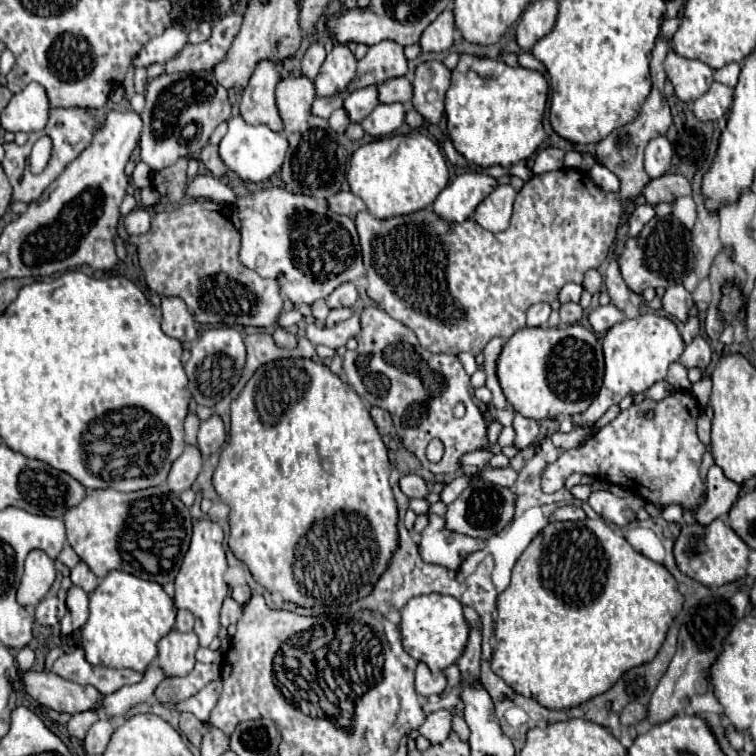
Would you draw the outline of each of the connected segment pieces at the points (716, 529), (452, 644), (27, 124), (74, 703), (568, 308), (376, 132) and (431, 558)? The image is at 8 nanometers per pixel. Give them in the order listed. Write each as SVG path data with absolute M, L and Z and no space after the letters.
M715 519L709 525L701 525L697 521L691 525L689 523L681 525L681 533L675 541L673 555L681 573L709 589L717 589L725 583L745 577L749 549L747 543L723 519Z
M419 595L409 599L409 603L401 609L401 639L403 649L417 661L425 663L431 671L443 671L449 665L453 665L467 643L469 637L469 625L463 617L461 603L449 595Z
M29 83L21 93L15 93L9 105L1 113L1 125L5 131L39 131L49 121L47 91L39 83Z
M19 671L19 679L39 705L61 713L73 715L101 705L99 691L93 685L79 685L51 671Z
M565 303L565 305L561 305L559 315L561 315L563 325L573 325L573 323L577 323L581 319L583 309L581 309L579 303Z
M381 103L363 121L363 129L373 137L383 137L397 131L405 121L405 107L401 103Z
M429 515L429 525L421 531L419 553L425 563L437 563L457 571L465 553L483 547L481 539L469 539L453 531L441 531L443 517Z

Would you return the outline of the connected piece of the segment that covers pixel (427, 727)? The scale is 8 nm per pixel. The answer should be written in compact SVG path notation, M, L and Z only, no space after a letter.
M441 711L439 715L427 715L425 723L419 727L419 735L423 735L425 739L431 741L431 745L443 743L449 737L451 731L451 711Z

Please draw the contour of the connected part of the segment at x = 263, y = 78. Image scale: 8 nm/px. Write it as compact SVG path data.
M263 61L257 65L255 73L251 75L249 85L243 89L241 95L241 117L249 125L267 125L273 131L283 129L283 121L279 117L277 105L275 105L275 85L277 85L279 73L277 65L273 61Z

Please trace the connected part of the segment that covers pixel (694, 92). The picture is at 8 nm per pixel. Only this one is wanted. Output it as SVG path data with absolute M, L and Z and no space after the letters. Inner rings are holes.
M675 51L667 53L665 73L675 87L675 95L685 103L699 99L709 89L709 83L713 83L713 69L709 65L697 59L685 59Z

